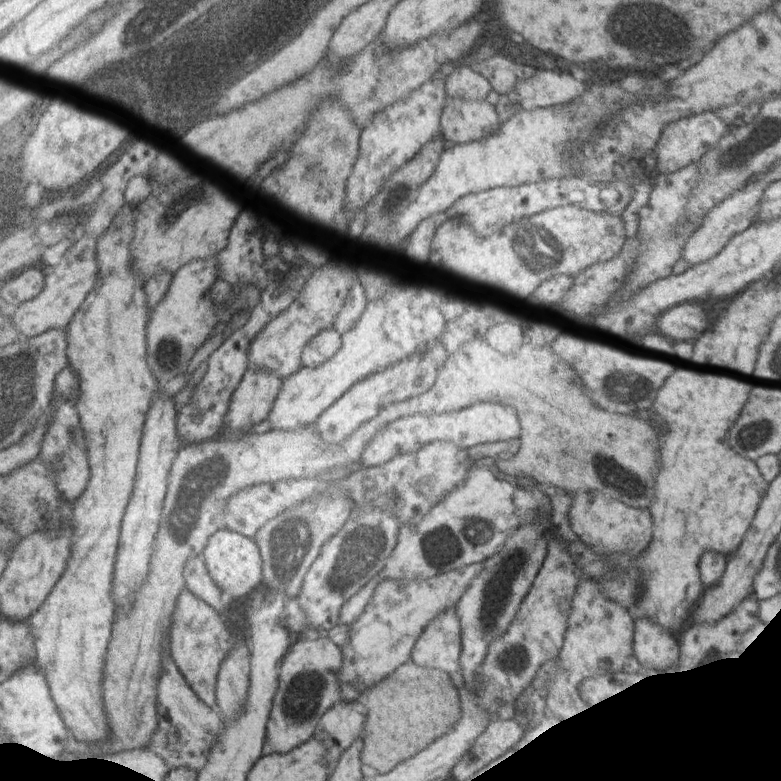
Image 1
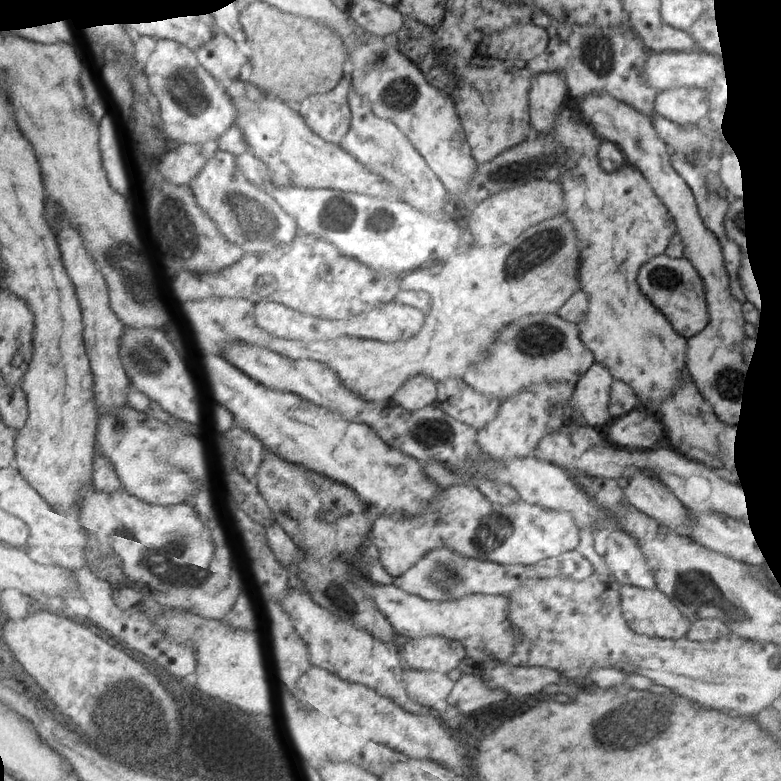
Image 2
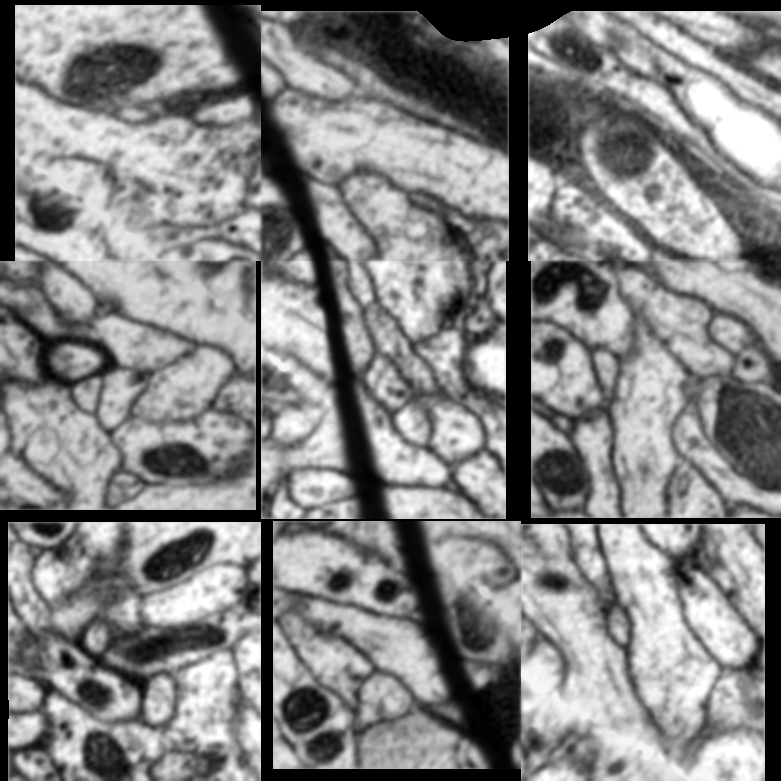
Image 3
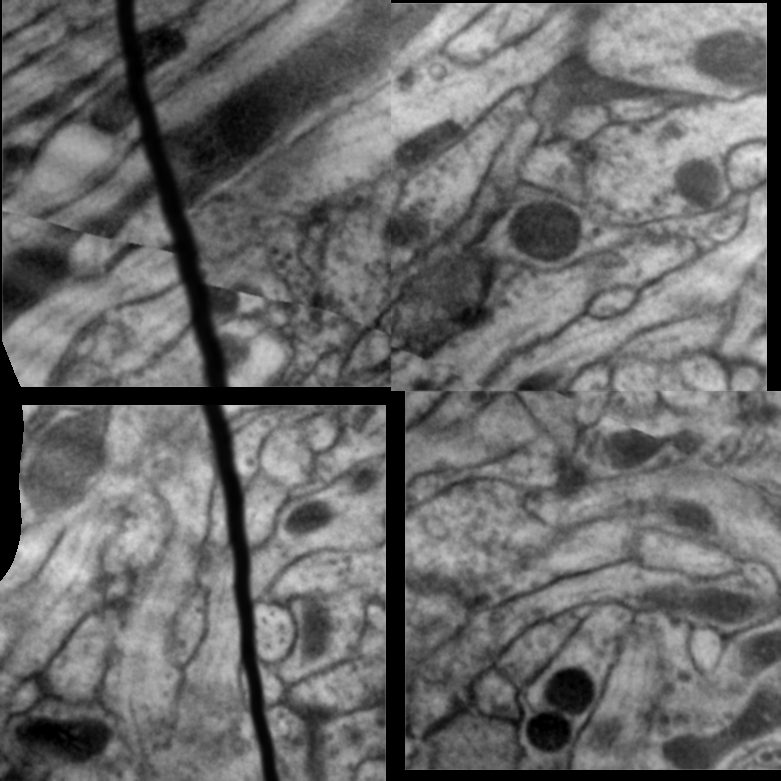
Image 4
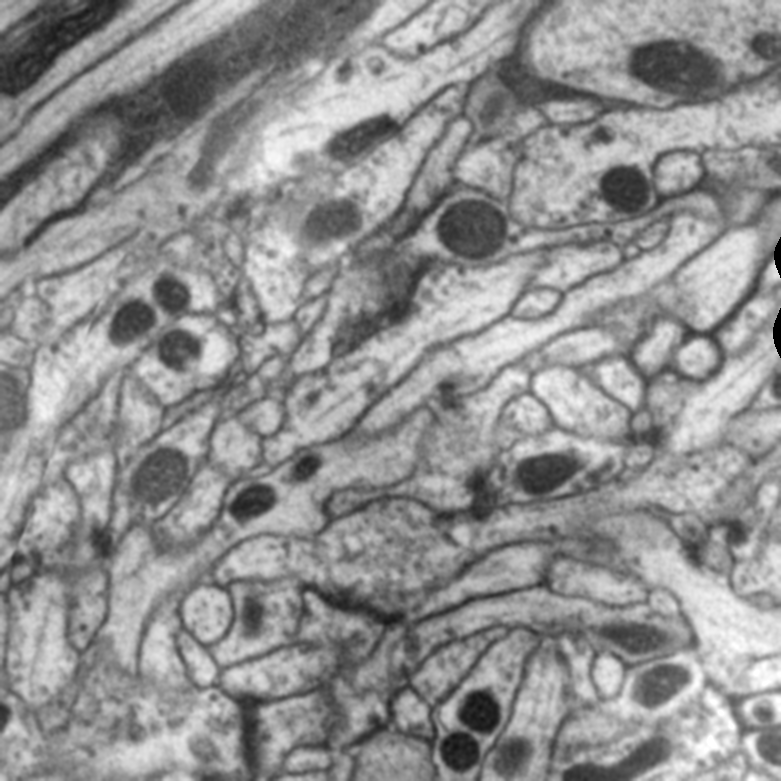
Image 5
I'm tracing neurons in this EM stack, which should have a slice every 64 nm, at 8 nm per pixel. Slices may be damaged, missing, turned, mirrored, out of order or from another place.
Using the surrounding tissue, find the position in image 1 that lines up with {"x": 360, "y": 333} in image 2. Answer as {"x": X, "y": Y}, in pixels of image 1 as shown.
{"x": 456, "y": 416}

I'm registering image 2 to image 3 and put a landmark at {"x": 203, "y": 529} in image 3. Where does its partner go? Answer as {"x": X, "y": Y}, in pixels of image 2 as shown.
{"x": 513, "y": 281}

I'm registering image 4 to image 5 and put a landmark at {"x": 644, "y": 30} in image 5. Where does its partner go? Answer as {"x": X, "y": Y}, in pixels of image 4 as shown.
{"x": 712, "y": 23}

